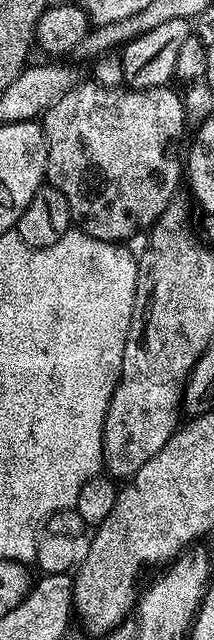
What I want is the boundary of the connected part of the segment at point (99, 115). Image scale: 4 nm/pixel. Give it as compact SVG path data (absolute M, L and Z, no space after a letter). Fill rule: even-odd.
M81 80L70 91L66 91L66 95L62 95L62 99L58 99L42 114L42 124L46 135L46 143L48 144L46 181L47 184L52 185L58 191L62 191L62 195L66 195L66 203L72 212L72 220L79 228L99 240L124 243L129 240L127 237L134 236L143 225L151 227L156 224L160 214L168 208L172 199L170 197L176 189L176 184L182 181L181 162L179 165L172 158L172 141L178 140L184 133L184 121L186 122L184 99L179 92L176 94L172 87L168 85L159 85L153 89L130 89L124 87L108 89L104 85L97 85L95 80L87 80Z

